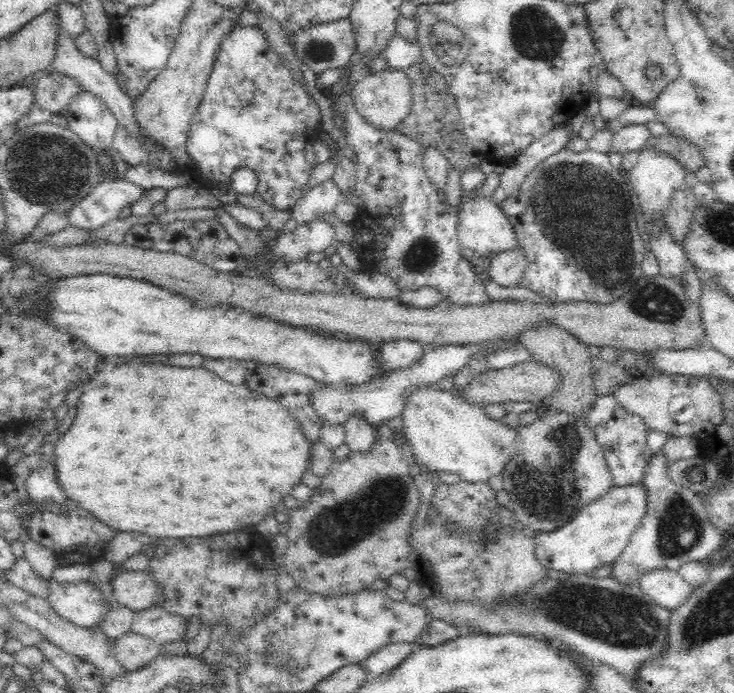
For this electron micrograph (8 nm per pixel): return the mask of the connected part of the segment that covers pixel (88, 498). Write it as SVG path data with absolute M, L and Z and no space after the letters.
M138 357L127 359L123 364L108 364L104 370L91 376L80 391L72 425L55 442L54 469L64 498L70 499L84 511L88 510L90 515L94 514L114 532L138 532L154 538L183 539L210 536L214 532L234 532L248 524L258 524L264 516L274 514L274 506L278 506L276 502L282 502L282 498L290 494L294 484L298 484L298 480L306 472L312 446L312 441L302 436L301 427L292 420L288 410L268 400L266 395L250 392L246 386L232 386L224 382L216 373L207 371L202 366L170 367L166 362L145 362Z

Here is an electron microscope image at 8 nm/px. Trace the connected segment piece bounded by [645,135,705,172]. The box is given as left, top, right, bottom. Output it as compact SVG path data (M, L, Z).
M652 135L645 146L653 146L668 156L673 156L688 171L696 172L705 166L705 160L700 148L684 138L674 135Z

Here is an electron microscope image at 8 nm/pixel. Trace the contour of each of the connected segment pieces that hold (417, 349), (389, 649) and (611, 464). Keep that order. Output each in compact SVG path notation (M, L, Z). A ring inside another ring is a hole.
M410 340L381 343L378 362L385 372L412 367L412 364L422 358L427 347Z
M394 643L387 644L385 647L379 648L374 654L371 654L361 664L364 671L368 672L369 676L376 676L392 668L396 668L410 652L412 652L418 644L415 643Z
M611 393L598 395L592 408L588 410L587 414L582 415L585 415L588 427L594 429L596 442L602 447L604 461L606 461L610 475L612 475L612 486L628 486L640 483L642 472L644 472L650 456L654 454L646 445L649 429L644 420L637 414L628 412Z

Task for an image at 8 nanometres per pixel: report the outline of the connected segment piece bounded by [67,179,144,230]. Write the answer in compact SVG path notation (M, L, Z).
M126 180L96 182L82 200L67 211L69 224L79 229L94 229L119 218L124 206L131 206L144 189Z

